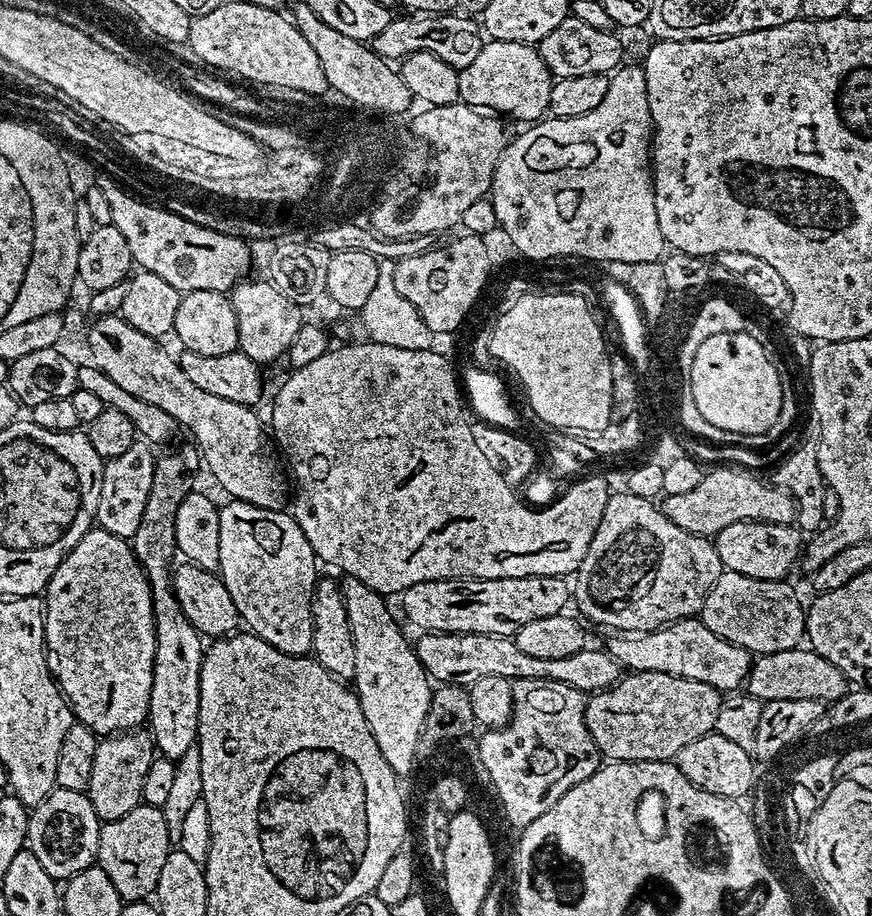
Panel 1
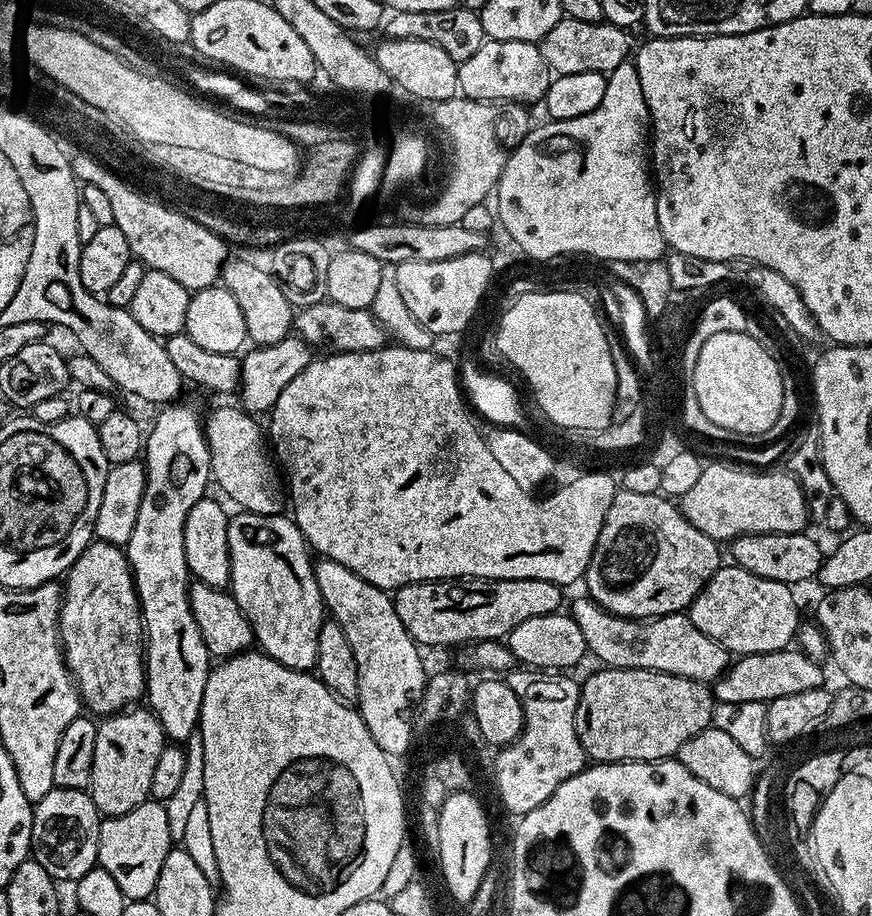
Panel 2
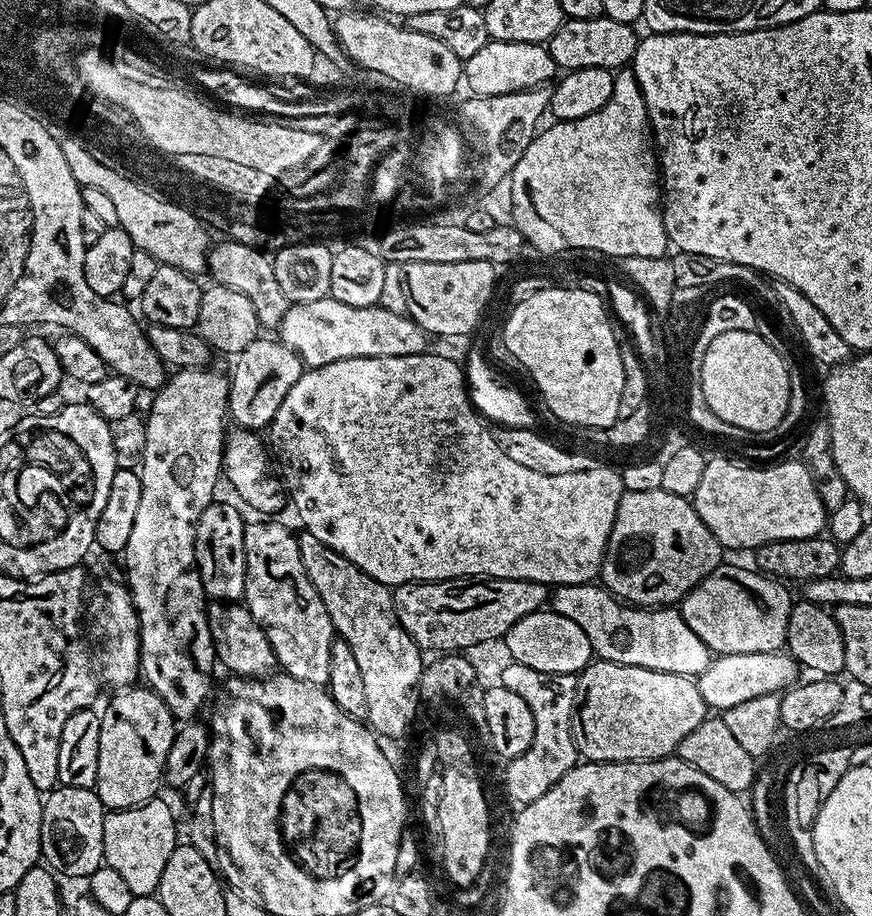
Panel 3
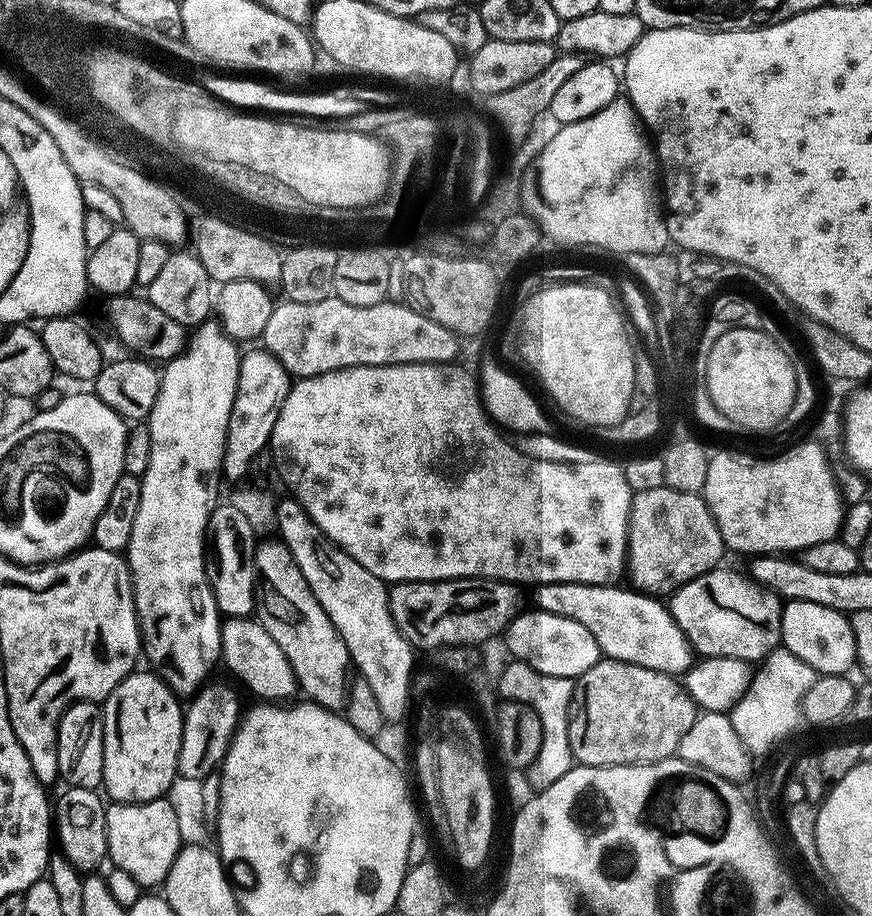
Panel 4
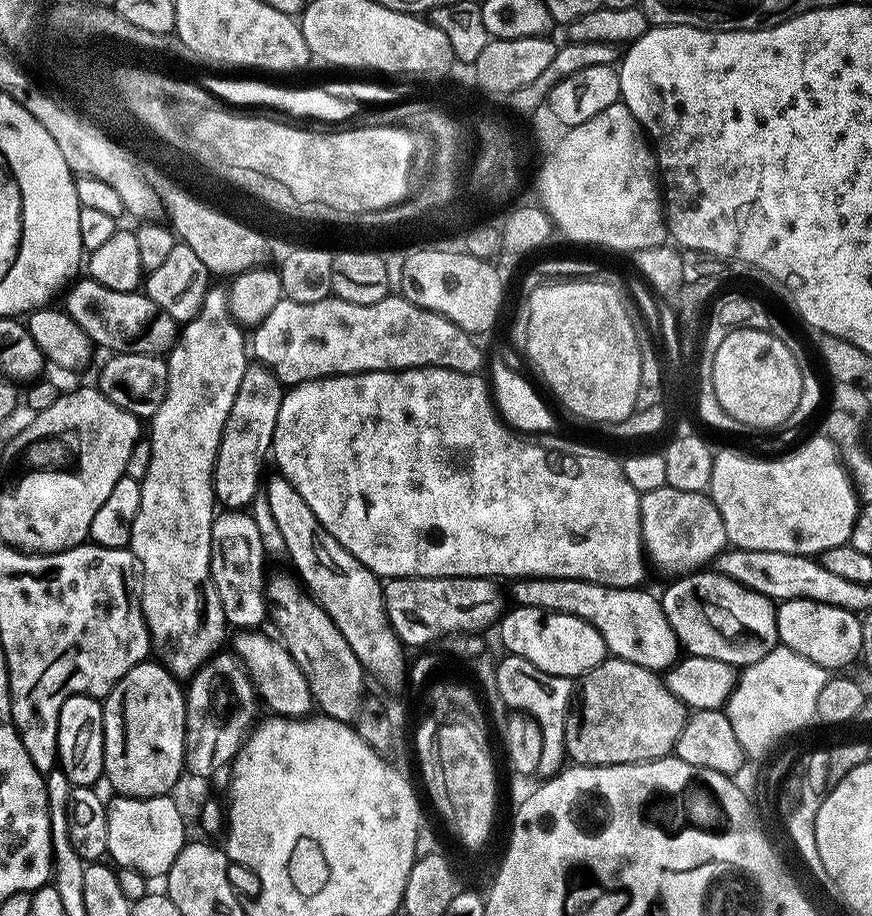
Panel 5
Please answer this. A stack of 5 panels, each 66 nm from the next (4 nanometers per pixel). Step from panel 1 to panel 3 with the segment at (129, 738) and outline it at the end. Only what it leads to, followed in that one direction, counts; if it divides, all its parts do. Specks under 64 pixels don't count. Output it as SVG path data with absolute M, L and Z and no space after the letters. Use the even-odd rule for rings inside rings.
M133 686L119 689L116 696L100 712L100 733L98 734L98 778L95 791L105 809L137 808L157 799L159 788L164 784L166 754L178 731L178 721L158 694L147 686Z

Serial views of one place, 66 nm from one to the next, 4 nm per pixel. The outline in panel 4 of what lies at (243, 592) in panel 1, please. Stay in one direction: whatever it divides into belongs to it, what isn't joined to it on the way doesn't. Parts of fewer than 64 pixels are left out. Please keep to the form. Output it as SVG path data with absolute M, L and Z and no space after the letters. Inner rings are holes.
M273 538L273 540L266 541L265 544L264 541L257 543L256 574L259 587L262 589L262 608L264 604L265 610L276 619L265 619L263 621L264 628L270 634L270 638L274 638L274 642L278 642L282 654L286 656L286 662L294 670L297 685L302 689L302 692L308 695L305 697L311 703L320 704L324 708L333 710L343 709L346 699L346 685L350 680L348 677L350 661L346 642L342 642L338 630L334 630L334 622L330 622L326 610L322 610L322 606L318 606L318 598L314 598L306 578L302 578L302 570L298 570L298 562L294 562L290 550L279 539Z

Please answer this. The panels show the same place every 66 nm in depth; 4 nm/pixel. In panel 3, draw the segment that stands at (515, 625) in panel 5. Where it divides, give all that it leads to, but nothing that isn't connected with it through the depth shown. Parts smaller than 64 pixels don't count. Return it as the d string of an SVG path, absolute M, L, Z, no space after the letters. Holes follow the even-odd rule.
M551 610L526 614L526 618L510 626L503 640L509 646L515 663L546 674L579 674L594 659L586 633L575 622L570 622L570 618L562 618L562 614Z

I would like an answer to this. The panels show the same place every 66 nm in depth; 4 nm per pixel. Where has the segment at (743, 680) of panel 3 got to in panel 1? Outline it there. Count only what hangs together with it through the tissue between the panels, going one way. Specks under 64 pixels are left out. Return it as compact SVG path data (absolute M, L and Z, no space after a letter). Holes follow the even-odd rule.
M797 646L790 650L778 650L757 655L752 667L748 669L746 691L750 696L757 696L761 702L781 700L782 698L810 698L833 702L849 691L850 682L826 658L813 652L807 646Z

